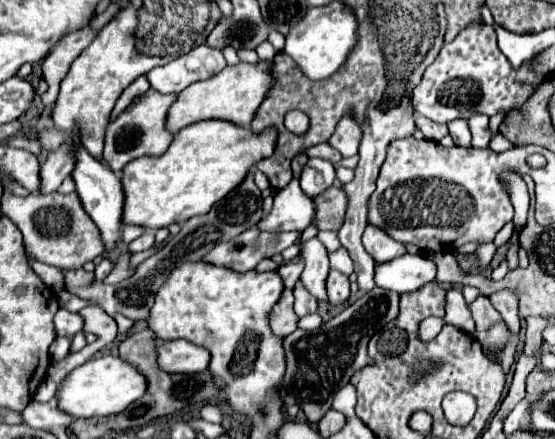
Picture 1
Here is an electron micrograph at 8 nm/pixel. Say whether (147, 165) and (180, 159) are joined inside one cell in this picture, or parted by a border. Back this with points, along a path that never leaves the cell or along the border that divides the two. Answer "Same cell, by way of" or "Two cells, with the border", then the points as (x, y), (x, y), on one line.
Same cell, by way of (163, 163)

